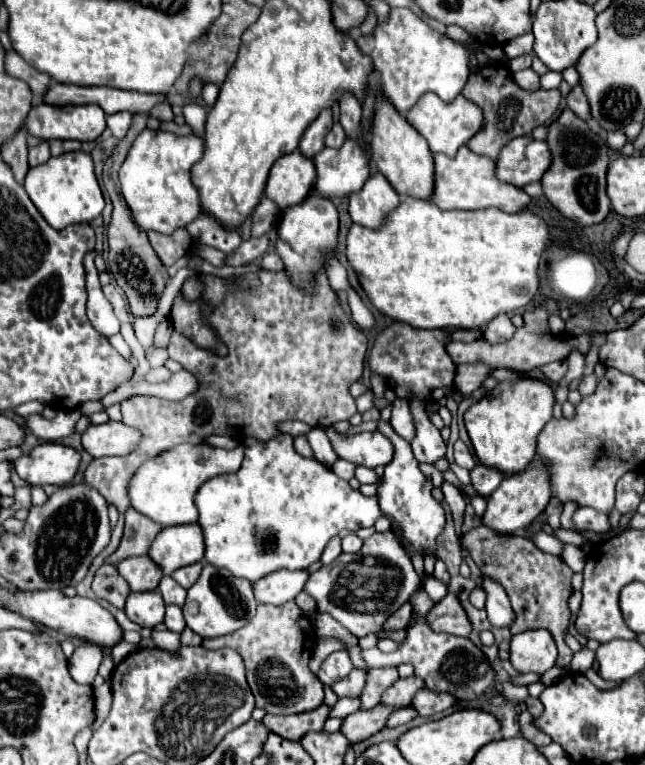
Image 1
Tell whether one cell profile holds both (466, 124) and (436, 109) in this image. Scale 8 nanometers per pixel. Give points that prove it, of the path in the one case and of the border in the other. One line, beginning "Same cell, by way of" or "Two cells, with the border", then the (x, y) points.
Same cell, by way of (454, 125)

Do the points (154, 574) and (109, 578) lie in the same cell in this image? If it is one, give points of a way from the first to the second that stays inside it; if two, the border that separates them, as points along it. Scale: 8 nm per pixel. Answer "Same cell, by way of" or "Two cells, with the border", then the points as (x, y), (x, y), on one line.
Two cells, with the border (116, 566), (119, 575), (122, 575), (123, 579), (127, 581), (132, 592)

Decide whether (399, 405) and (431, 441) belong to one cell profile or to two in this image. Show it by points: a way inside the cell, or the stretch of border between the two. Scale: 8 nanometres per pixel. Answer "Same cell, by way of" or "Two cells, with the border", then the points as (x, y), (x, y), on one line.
Two cells, with the border (408, 400), (416, 428), (415, 437), (410, 442)

